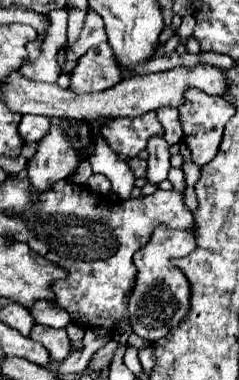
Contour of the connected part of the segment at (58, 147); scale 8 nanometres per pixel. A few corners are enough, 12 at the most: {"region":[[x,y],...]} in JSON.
{"region":[[52,119],[28,161],[32,201],[68,177],[76,151]]}

